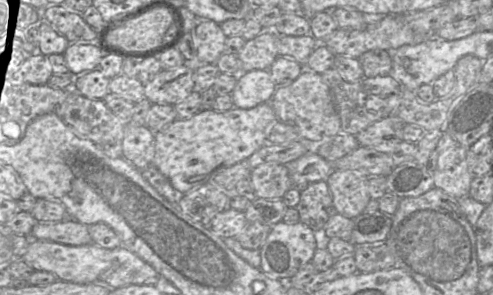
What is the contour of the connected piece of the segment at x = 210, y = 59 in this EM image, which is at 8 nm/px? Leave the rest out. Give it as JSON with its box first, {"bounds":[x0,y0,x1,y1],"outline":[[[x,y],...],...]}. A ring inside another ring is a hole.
{"bounds":[185,19,226,71],"outline":[[[197,19],[192,28],[194,61],[186,61],[185,64],[193,64],[193,71],[202,64],[215,64],[225,51],[226,38],[219,23],[210,19]]]}

